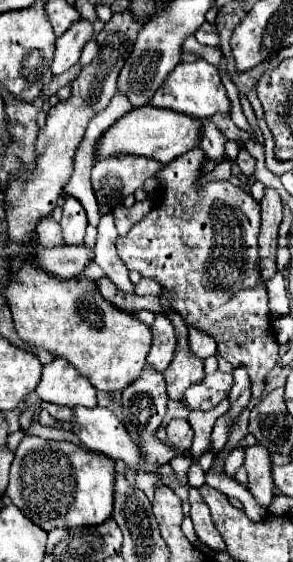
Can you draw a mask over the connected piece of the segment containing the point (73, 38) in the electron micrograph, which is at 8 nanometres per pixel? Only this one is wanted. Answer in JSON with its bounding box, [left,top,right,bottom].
[50,18,94,74]

